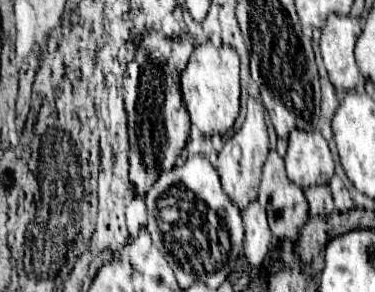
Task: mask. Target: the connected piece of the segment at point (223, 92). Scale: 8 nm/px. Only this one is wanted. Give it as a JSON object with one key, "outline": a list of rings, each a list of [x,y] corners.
{"outline":[[[205,42],[195,48],[187,68],[181,72],[183,104],[191,116],[191,124],[199,128],[203,136],[227,134],[240,112],[240,60],[231,46],[215,48]]]}

